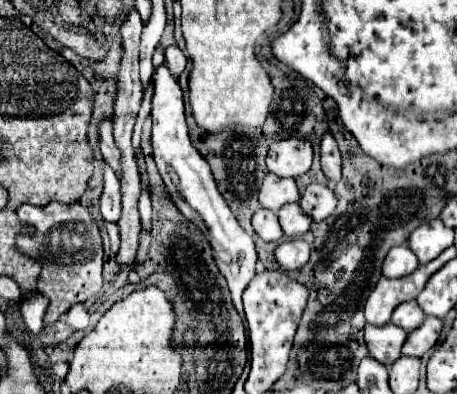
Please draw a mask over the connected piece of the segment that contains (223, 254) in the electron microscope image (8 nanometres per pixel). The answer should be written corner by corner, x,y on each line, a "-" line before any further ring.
165,64
157,66
153,72
153,98
151,98
151,120
153,120
153,134
151,134
151,146
153,146
153,158
157,164
157,170
165,182
165,188
169,194
175,194
173,176
179,180
181,196
187,200
189,206
183,206
183,214
189,220
201,222
203,228
207,228
207,240
213,250
213,260
219,268
219,272
225,276
231,298
235,308
241,306
241,294
253,280
255,266
257,266
257,250
251,240
251,236
239,226
237,218
225,204
221,192
217,190
217,184
213,180
209,164
203,160
203,156
193,148
189,134
187,134
187,122
185,122
185,110
183,110
183,92
167,70

